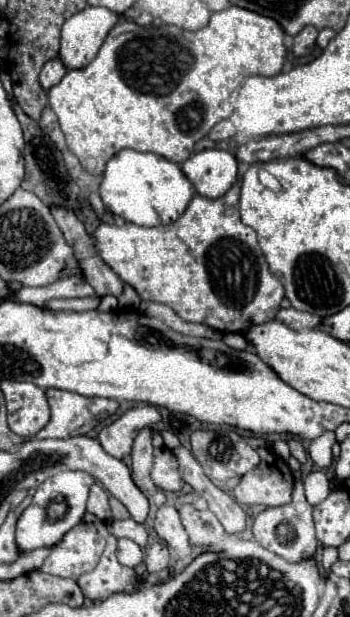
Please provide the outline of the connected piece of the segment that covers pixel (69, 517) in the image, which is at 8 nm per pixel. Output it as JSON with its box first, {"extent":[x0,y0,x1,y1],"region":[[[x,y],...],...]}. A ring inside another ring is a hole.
{"extent":[16,472,94,552],"region":[[[60,472],[48,478],[44,484],[38,486],[32,504],[22,512],[16,526],[16,546],[20,552],[32,552],[36,548],[52,548],[56,546],[64,534],[74,528],[82,516],[86,514],[86,500],[88,490],[94,484],[94,478],[88,472]],[[54,506],[60,506],[60,516],[54,518],[50,512]]]}

